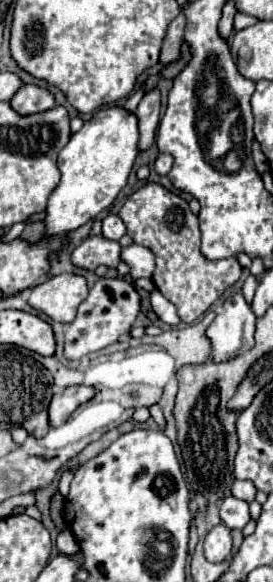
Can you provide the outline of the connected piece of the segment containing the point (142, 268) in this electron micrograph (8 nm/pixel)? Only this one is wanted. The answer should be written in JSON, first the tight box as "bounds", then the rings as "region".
{"bounds":[121,244,155,278],"region":[[[131,244],[121,250],[121,260],[125,260],[131,268],[131,278],[151,278],[155,270],[155,254],[139,244]]]}

